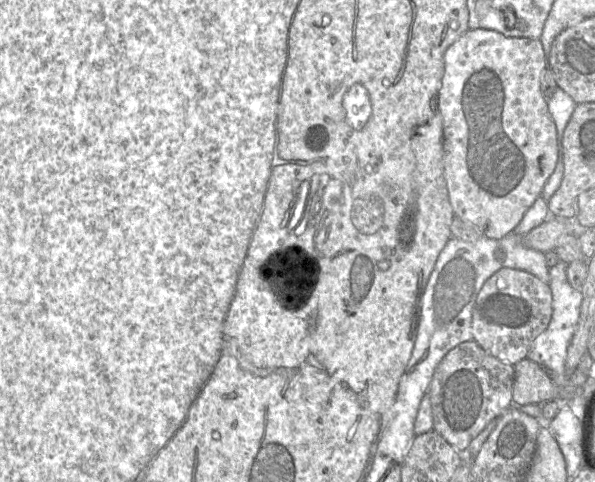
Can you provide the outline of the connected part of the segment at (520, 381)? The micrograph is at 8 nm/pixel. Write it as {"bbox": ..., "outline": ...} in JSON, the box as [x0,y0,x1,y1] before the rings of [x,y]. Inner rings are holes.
{"bbox":[514,359,559,406],"outline":[[[523,359],[514,365],[514,406],[542,405],[559,398],[559,388],[538,363]]]}

